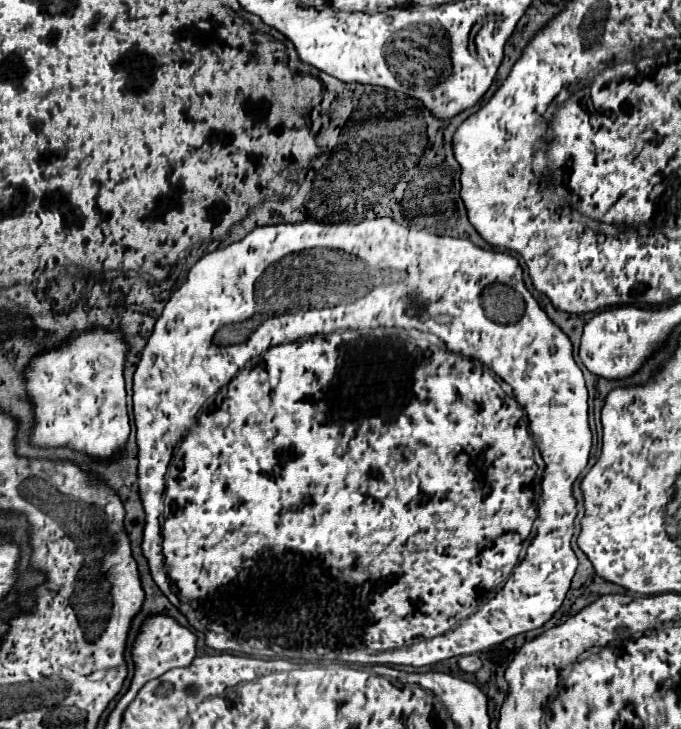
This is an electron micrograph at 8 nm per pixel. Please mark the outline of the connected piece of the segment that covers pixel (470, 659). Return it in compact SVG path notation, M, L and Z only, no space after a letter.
M468 654L468 656L464 656L464 658L458 660L458 666L460 666L464 672L476 672L476 670L482 666L482 662L480 662L480 658L478 658L476 654Z

